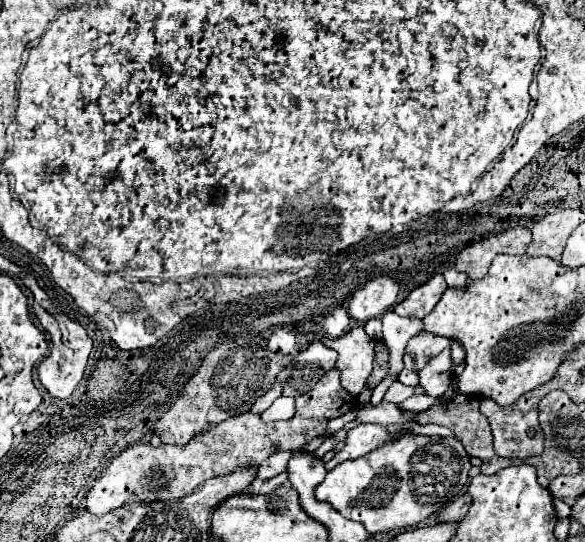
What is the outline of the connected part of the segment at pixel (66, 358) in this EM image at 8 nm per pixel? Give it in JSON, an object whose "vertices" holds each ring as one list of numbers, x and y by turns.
{"vertices":[[19,273,23,284,33,294,35,303,35,315,39,319,39,323,43,325,43,329,49,333,49,341,51,341,51,347,49,347,49,355,39,363,37,367,37,377,41,381,41,385,57,399,67,399,71,397,71,393,75,391,77,383,81,381,83,377,83,371,85,371,85,365,87,365,87,359,89,359,89,353,91,353,91,339,87,337,85,329,81,325,77,325,75,321,71,319,55,319,51,313,47,313,39,302,48,299,46,292,38,285,35,277,31,277,29,273]]}

